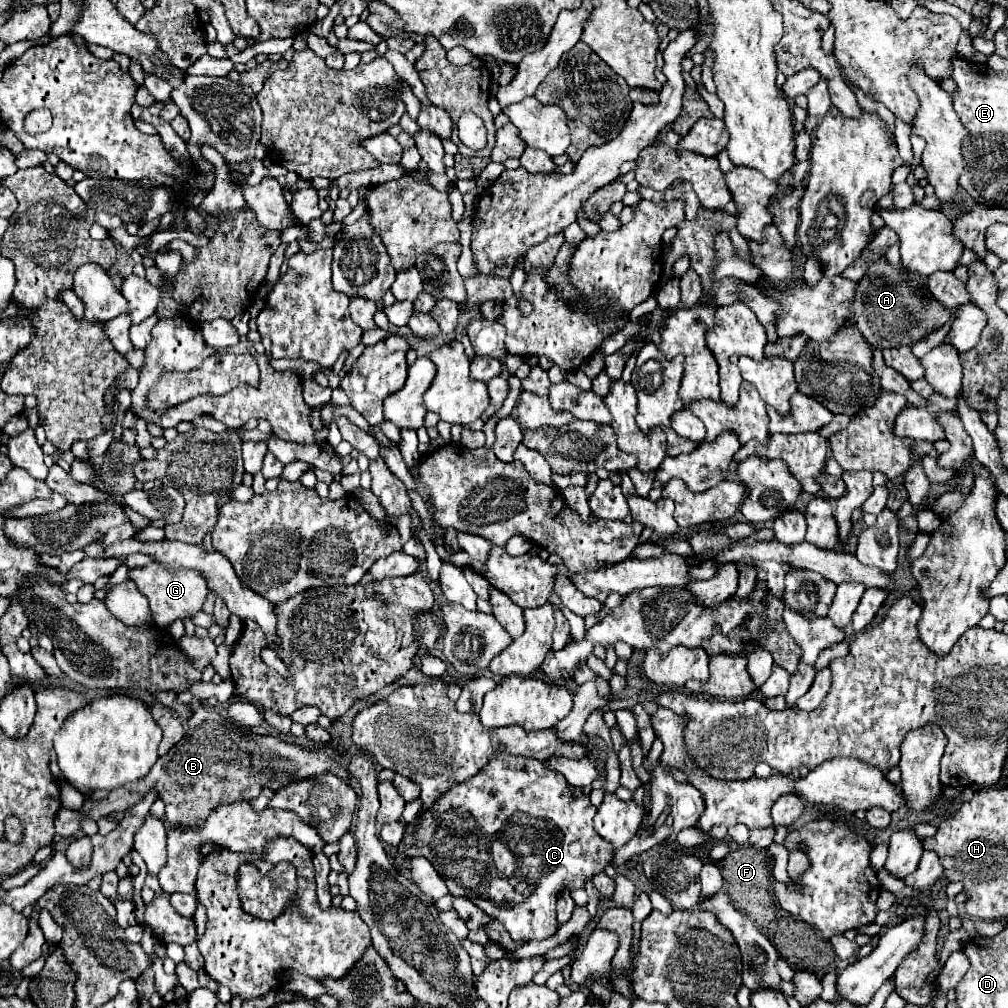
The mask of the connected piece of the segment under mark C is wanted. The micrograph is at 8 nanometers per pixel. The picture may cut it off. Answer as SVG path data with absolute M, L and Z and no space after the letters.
M501 749L497 755L491 757L493 761L481 769L475 777L455 785L453 789L449 789L429 811L423 813L421 817L421 823L417 825L417 845L411 847L407 851L407 857L419 857L423 855L425 859L429 859L433 863L433 867L437 869L437 873L443 877L443 881L447 883L449 887L449 893L453 897L465 897L469 899L471 903L475 903L479 909L483 909L489 917L497 919L499 923L505 925L505 931L511 935L513 941L523 941L523 943L529 943L529 941L541 941L541 939L547 939L551 935L557 933L559 929L559 923L557 923L557 895L565 889L569 891L575 891L575 889L585 889L585 883L587 879L591 879L593 875L601 873L605 869L605 865L611 863L611 857L613 857L613 847L597 835L597 831L593 829L593 817L597 813L597 807L591 805L589 801L589 795L585 795L581 789L569 785L569 781L565 781L565 777L561 773L555 773L551 769L547 769L541 761L533 761L533 759L527 759L527 757L511 757L505 753L505 749Z

